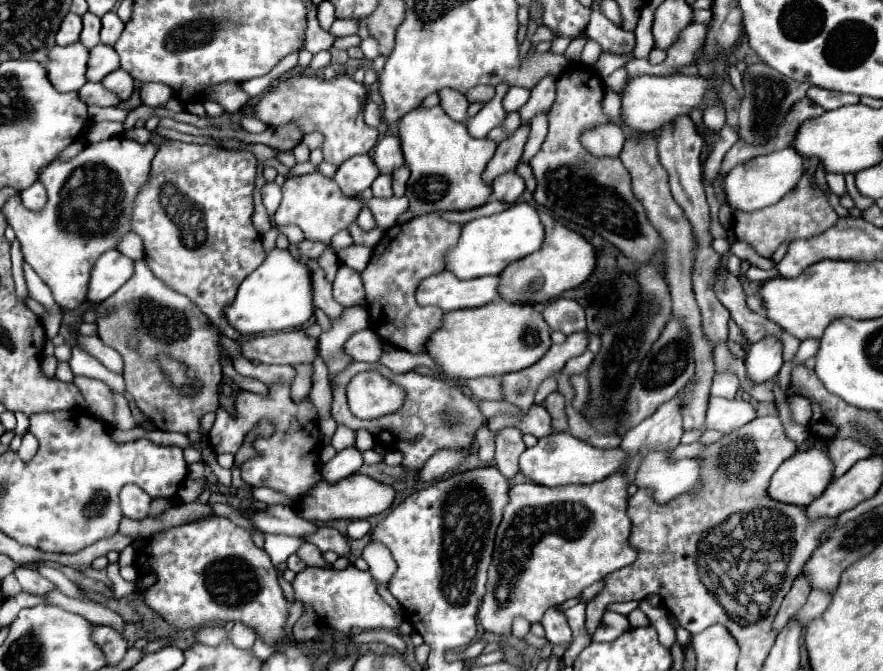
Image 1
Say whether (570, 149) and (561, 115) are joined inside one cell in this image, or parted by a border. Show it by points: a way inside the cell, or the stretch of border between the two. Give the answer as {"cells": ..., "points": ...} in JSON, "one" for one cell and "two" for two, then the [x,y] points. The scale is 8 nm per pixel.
{"cells":"one","points":[[568,132]]}

